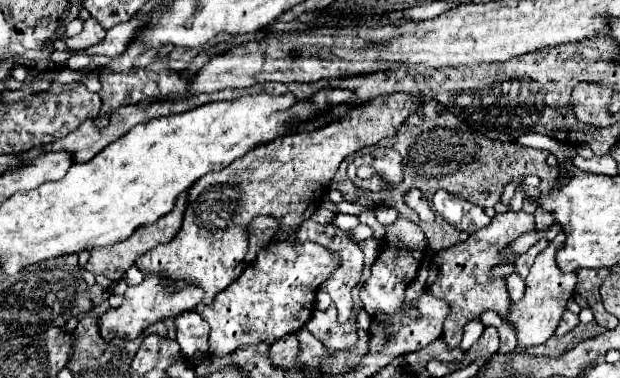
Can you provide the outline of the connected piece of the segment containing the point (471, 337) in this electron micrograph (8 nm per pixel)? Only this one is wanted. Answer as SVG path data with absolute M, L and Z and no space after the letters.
M476 321L476 327L466 327L460 347L468 351L468 349L472 347L472 343L474 343L474 341L478 341L478 337L480 337L480 335L482 335L482 321Z

